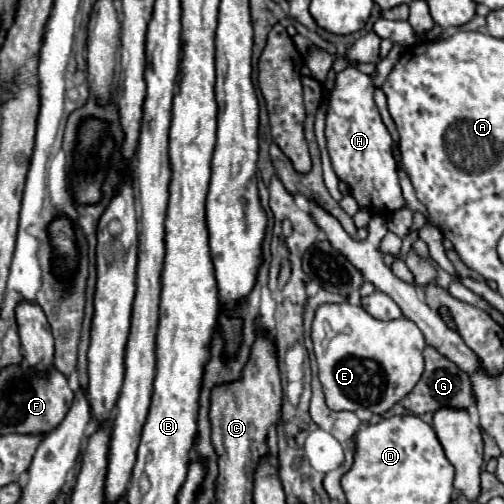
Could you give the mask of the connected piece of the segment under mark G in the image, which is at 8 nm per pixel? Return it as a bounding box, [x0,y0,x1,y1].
[402,347,474,415]

